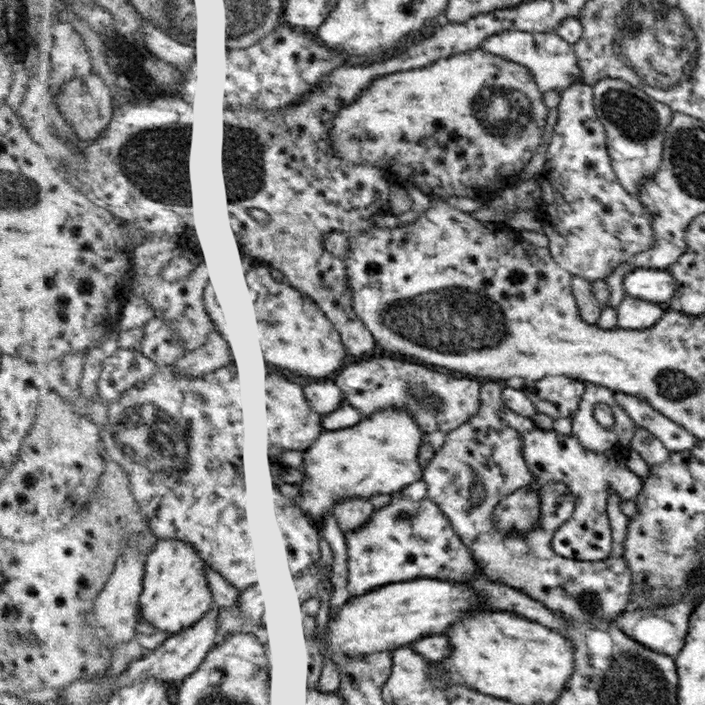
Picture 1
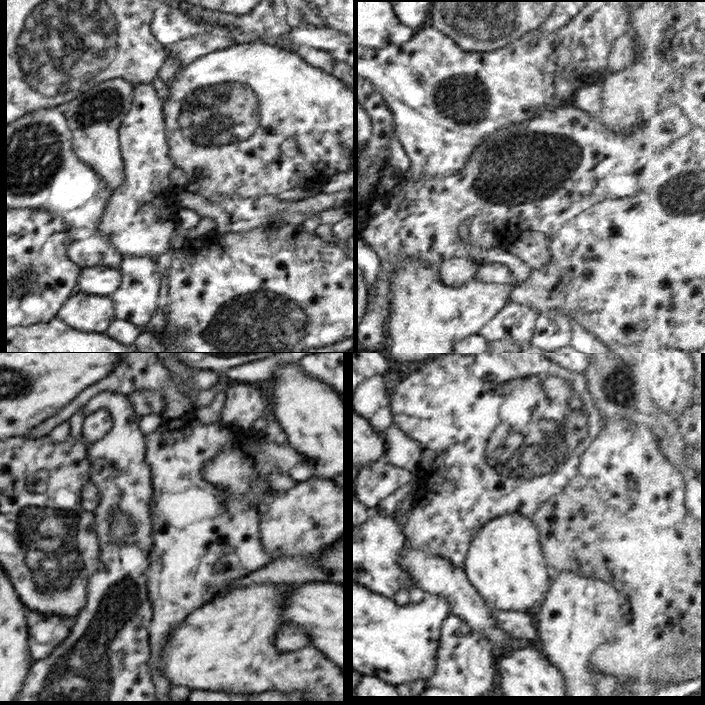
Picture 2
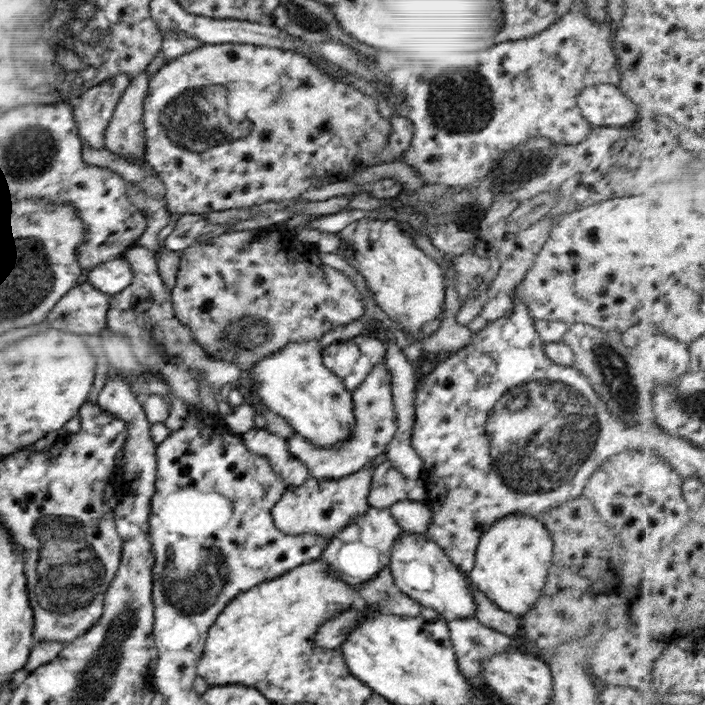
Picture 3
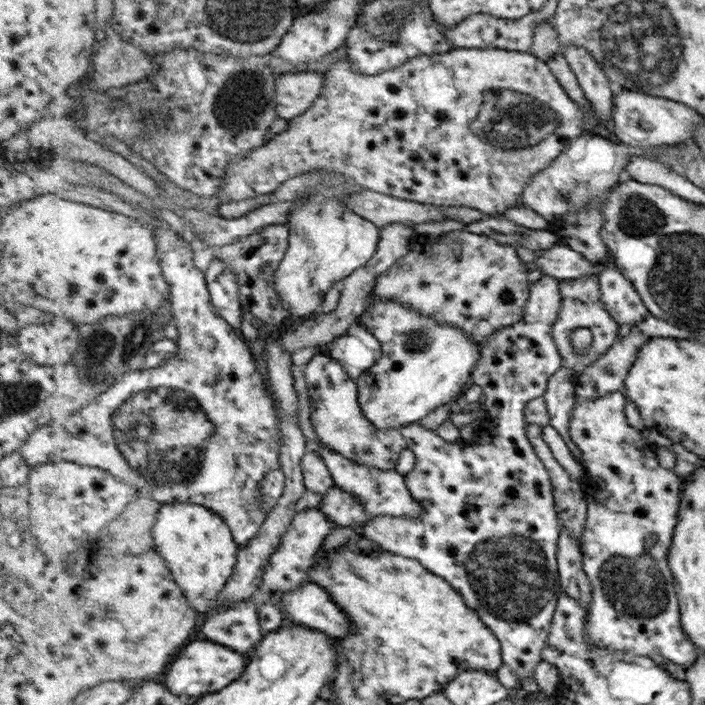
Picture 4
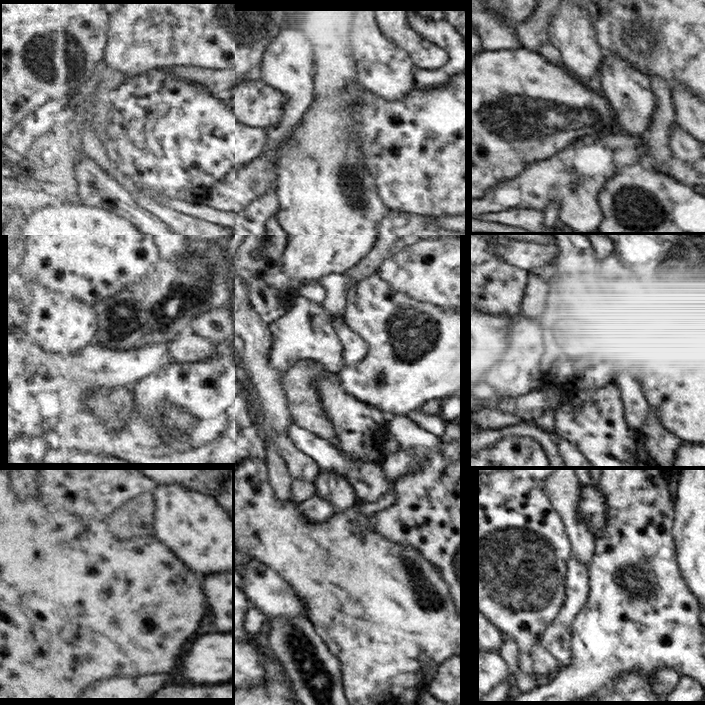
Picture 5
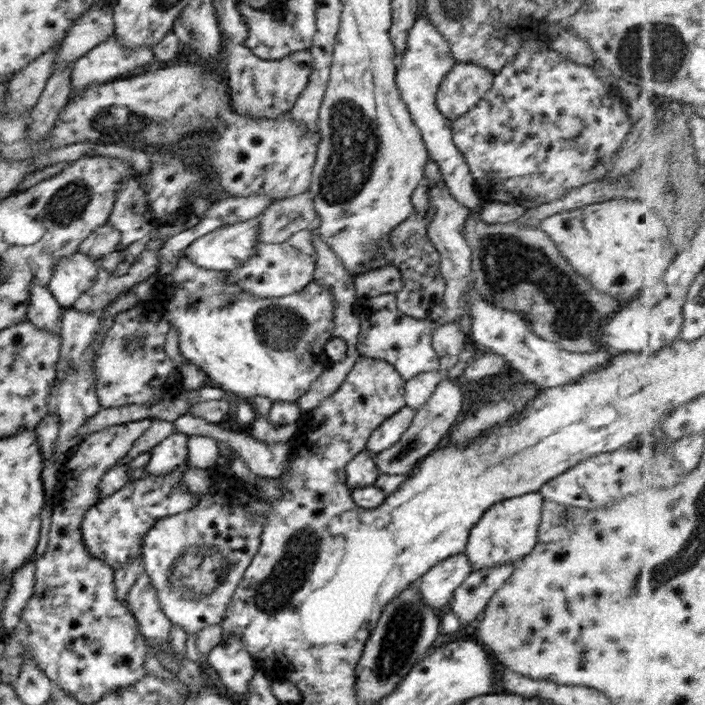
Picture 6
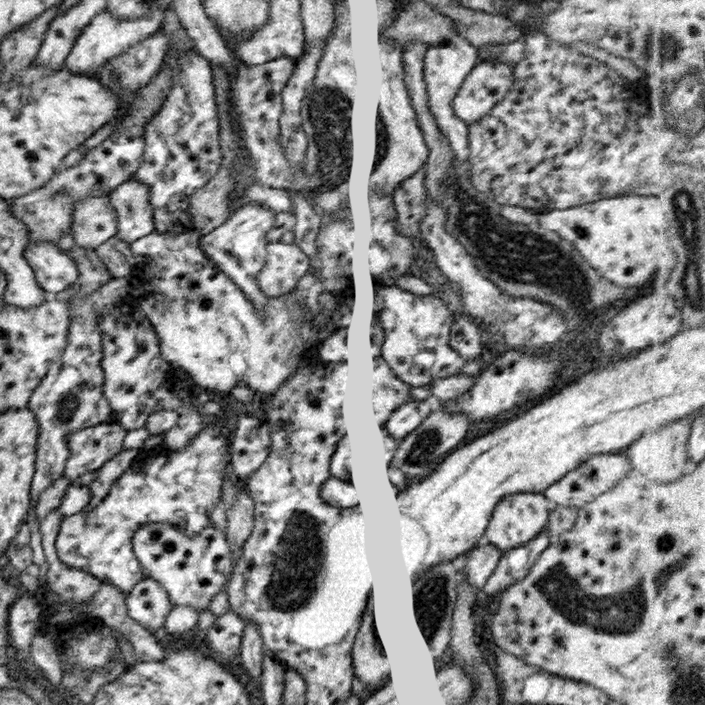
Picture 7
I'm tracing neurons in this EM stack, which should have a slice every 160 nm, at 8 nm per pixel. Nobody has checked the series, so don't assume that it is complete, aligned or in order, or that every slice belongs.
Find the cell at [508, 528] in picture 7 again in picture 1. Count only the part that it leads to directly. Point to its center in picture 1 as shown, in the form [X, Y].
[176, 595]

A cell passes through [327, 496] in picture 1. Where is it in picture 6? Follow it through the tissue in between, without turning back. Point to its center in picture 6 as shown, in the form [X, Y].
[273, 347]

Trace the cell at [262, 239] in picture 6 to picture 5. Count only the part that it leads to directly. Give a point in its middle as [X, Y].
[401, 229]

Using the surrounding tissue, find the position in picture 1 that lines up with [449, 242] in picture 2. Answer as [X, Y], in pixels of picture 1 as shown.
[275, 240]

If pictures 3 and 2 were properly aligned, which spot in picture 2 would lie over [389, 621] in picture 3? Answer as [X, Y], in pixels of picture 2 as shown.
[385, 611]

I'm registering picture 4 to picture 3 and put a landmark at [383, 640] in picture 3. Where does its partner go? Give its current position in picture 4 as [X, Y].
[321, 640]

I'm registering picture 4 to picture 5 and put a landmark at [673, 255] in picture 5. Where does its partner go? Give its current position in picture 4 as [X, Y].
[672, 260]

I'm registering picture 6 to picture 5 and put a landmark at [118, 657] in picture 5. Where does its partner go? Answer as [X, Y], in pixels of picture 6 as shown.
[582, 664]

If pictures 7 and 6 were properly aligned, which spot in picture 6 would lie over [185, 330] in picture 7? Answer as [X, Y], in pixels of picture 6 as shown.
[193, 329]

